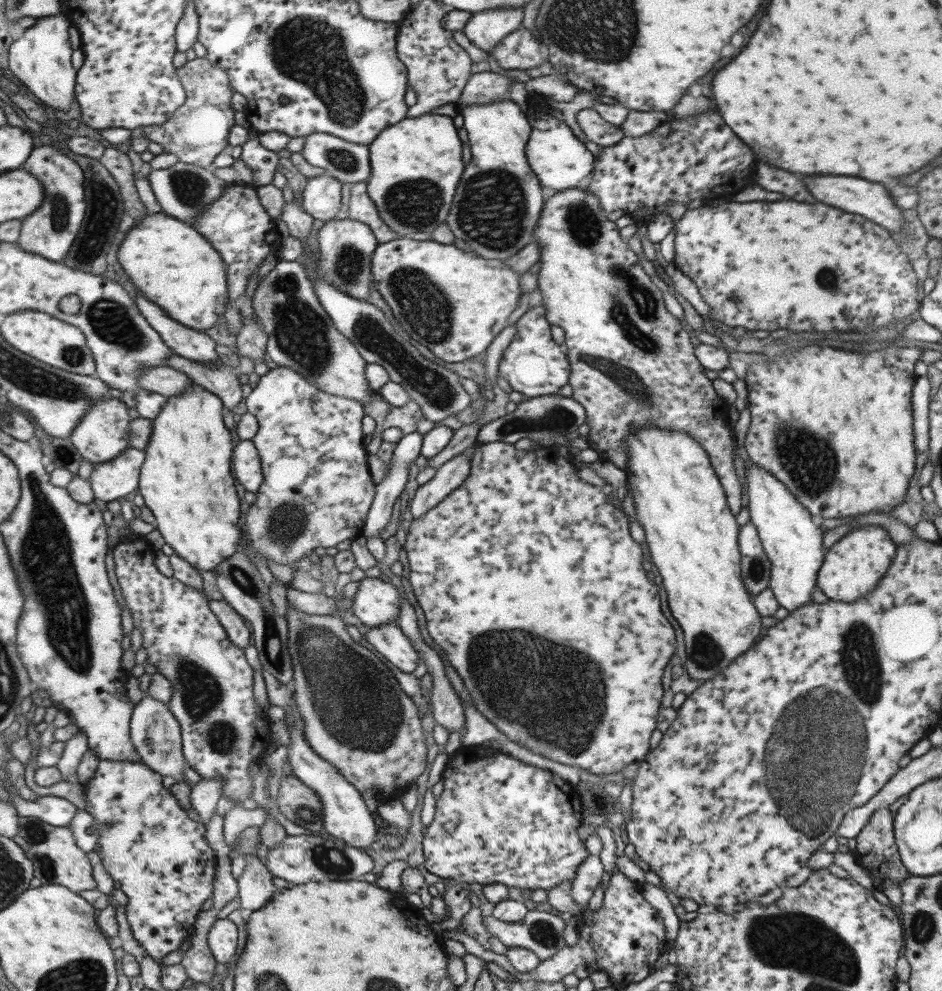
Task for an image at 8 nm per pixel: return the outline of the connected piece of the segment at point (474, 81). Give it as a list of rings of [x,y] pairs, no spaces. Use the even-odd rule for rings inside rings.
[[[484,71],[471,74],[458,105],[470,106],[470,104],[483,104],[486,102],[498,102],[498,100],[508,100],[510,96],[510,86],[513,80],[499,73]]]

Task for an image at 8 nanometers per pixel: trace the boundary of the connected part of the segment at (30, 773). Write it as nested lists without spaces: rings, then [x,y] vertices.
[[[30,760],[30,764],[26,764],[24,768],[24,779],[28,787],[34,791],[39,797],[53,795],[67,799],[73,803],[77,809],[85,810],[86,807],[86,794],[85,787],[76,781],[62,780],[50,788],[42,788],[34,781],[34,774],[36,767],[33,766],[34,760]]]

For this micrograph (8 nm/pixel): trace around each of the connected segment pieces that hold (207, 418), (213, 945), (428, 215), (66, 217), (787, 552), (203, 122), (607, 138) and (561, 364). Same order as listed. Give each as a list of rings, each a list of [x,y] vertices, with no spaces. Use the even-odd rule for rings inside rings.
[[[193,384],[187,392],[177,395],[176,397],[170,397],[168,403],[163,407],[163,410],[160,411],[160,414],[152,420],[153,434],[150,438],[150,443],[146,446],[144,464],[142,464],[142,468],[140,468],[139,494],[143,497],[145,506],[154,513],[156,519],[155,528],[161,532],[165,543],[169,544],[174,549],[175,554],[180,556],[180,558],[184,558],[184,560],[188,562],[188,565],[191,565],[194,569],[198,568],[197,570],[216,570],[216,566],[218,566],[220,562],[224,562],[226,558],[242,550],[242,546],[238,543],[242,535],[242,530],[238,525],[238,520],[240,520],[240,500],[236,486],[234,485],[236,480],[234,480],[234,476],[232,476],[231,467],[234,444],[231,442],[232,436],[222,419],[222,409],[223,403],[220,398],[217,398],[214,394],[211,394],[202,386],[196,384]]]
[[[227,918],[218,920],[215,926],[206,932],[208,946],[216,961],[221,963],[230,962],[230,958],[238,950],[238,928],[234,922]]]
[[[426,113],[418,118],[408,118],[382,130],[369,144],[371,174],[367,180],[367,193],[373,200],[380,218],[400,236],[408,237],[416,232],[429,232],[440,226],[450,210],[456,186],[464,172],[462,140],[464,134],[456,128],[452,117]]]
[[[52,145],[34,147],[27,162],[21,167],[32,173],[42,183],[44,200],[36,212],[22,219],[20,236],[17,243],[26,252],[38,254],[46,260],[60,262],[66,258],[86,212],[86,188],[84,172],[69,153],[63,153]]]
[[[752,460],[746,466],[748,478],[748,506],[750,522],[756,526],[768,561],[770,561],[770,584],[772,594],[782,608],[789,612],[806,606],[817,588],[818,570],[824,562],[823,532],[812,522],[812,515],[782,484],[776,476],[758,468]]]
[[[206,56],[188,61],[177,69],[177,73],[186,93],[184,104],[161,125],[144,127],[144,134],[149,140],[161,144],[163,152],[176,154],[180,162],[202,168],[212,167],[216,155],[229,150],[229,132],[235,125],[235,110],[230,103],[234,92],[230,77],[224,68],[212,65]]]
[[[594,108],[581,110],[576,114],[576,120],[588,140],[599,146],[615,145],[625,137],[621,127],[606,122]]]
[[[540,303],[530,307],[516,322],[516,336],[504,350],[498,376],[504,378],[512,389],[526,398],[558,395],[560,388],[570,383],[571,365],[566,353],[553,339],[551,324],[545,315],[546,308]]]

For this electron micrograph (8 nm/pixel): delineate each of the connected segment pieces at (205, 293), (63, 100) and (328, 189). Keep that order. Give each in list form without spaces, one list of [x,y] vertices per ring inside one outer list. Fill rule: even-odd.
[[[158,212],[134,226],[120,246],[118,258],[134,286],[158,302],[176,322],[197,331],[214,328],[226,312],[226,265],[211,242],[194,226]]]
[[[62,15],[36,19],[37,24],[28,28],[8,48],[8,68],[15,81],[24,90],[29,89],[42,104],[53,112],[68,112],[74,104],[77,70],[72,66],[72,44],[69,38],[71,23]]]
[[[328,174],[307,178],[302,191],[303,209],[316,220],[329,221],[342,206],[343,183]]]

